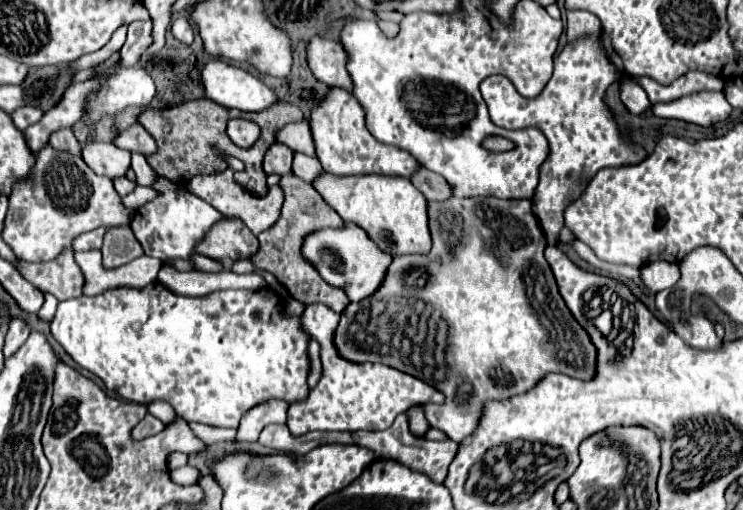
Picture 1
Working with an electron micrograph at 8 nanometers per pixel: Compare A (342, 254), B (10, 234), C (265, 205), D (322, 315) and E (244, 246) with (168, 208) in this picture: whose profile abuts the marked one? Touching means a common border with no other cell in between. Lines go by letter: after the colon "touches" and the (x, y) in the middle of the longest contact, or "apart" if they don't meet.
A: apart
B: touches (130, 218)
C: touches (205, 201)
D: apart
E: touches (206, 232)

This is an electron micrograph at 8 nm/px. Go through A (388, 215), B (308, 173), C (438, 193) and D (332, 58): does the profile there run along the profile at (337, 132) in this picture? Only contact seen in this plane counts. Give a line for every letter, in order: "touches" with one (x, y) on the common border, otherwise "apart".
A: touches (366, 173)
B: touches (319, 162)
C: touches (414, 172)
D: touches (340, 87)

